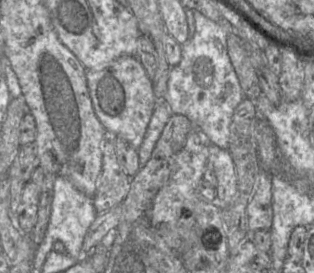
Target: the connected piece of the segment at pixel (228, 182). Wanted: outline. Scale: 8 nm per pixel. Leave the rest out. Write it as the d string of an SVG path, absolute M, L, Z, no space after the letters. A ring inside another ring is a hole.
M208 143L208 161L213 168L218 184L216 204L220 209L231 205L237 193L237 173L229 150Z

